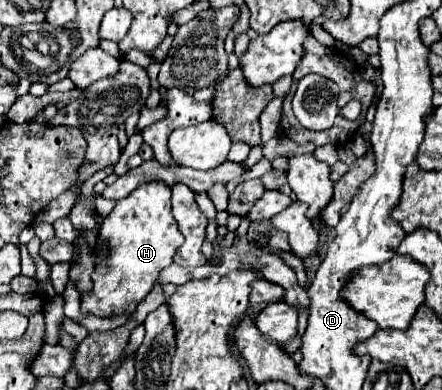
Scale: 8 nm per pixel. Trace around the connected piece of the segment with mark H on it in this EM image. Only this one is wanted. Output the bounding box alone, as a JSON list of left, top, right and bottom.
[82,182,184,318]

